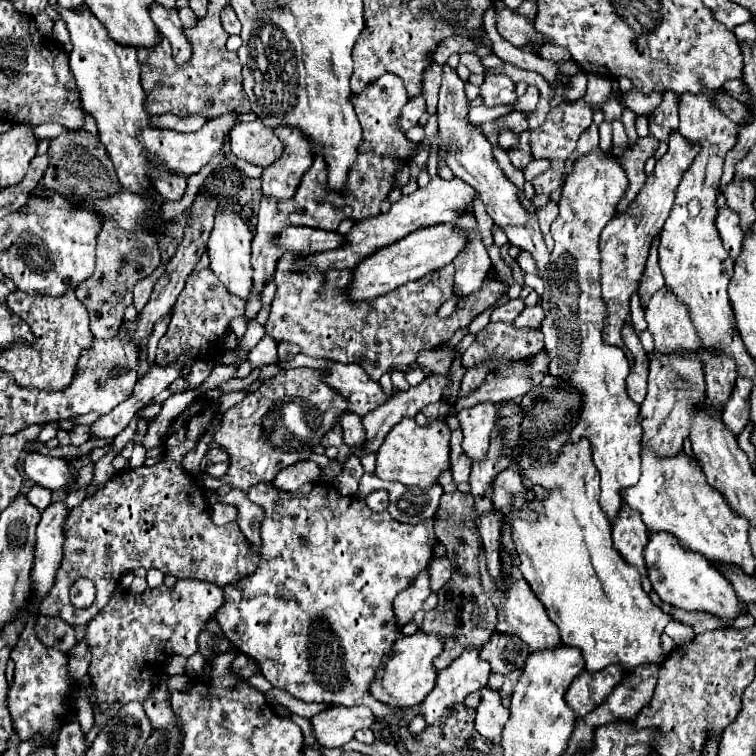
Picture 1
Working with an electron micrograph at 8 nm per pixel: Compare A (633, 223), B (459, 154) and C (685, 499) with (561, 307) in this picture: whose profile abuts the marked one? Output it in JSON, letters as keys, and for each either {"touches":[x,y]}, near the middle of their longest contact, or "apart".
{"A":{"touches":[600,289]},"B":{"touches":[546,265]},"C":{"touches":[636,481]}}

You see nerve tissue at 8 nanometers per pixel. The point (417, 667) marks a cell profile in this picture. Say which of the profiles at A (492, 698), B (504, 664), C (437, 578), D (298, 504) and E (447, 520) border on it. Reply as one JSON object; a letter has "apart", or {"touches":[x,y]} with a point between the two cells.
{"A":"apart","B":"apart","C":"apart","D":{"touches":[375,673]},"E":{"touches":[441,648]}}

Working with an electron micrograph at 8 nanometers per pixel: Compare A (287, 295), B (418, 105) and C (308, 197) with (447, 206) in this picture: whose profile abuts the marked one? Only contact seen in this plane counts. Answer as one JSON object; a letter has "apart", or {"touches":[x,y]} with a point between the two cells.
{"A":{"touches":[310,270]},"B":"apart","C":{"touches":[368,217]}}

